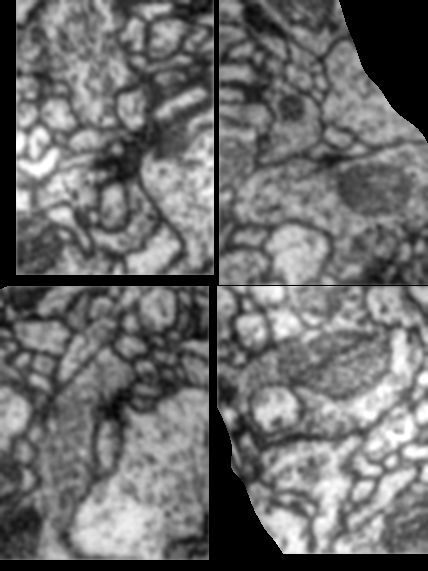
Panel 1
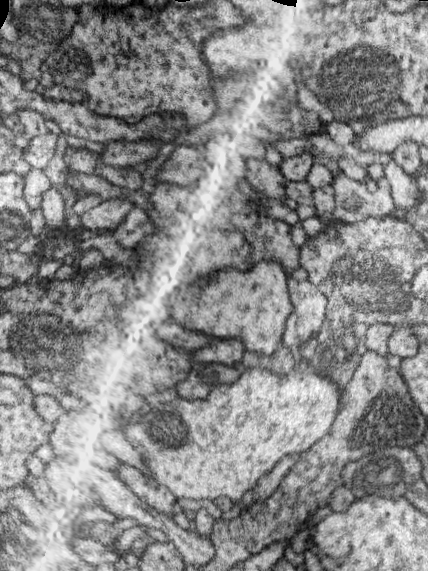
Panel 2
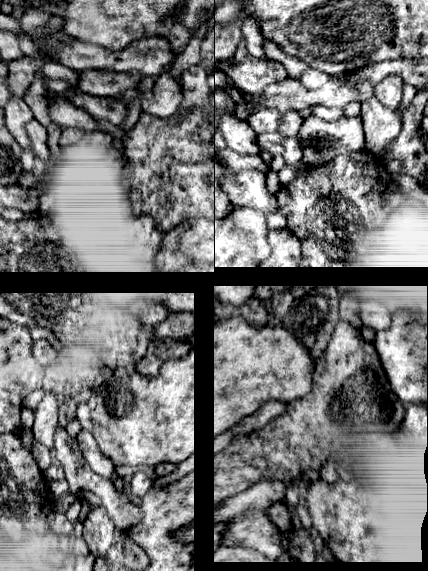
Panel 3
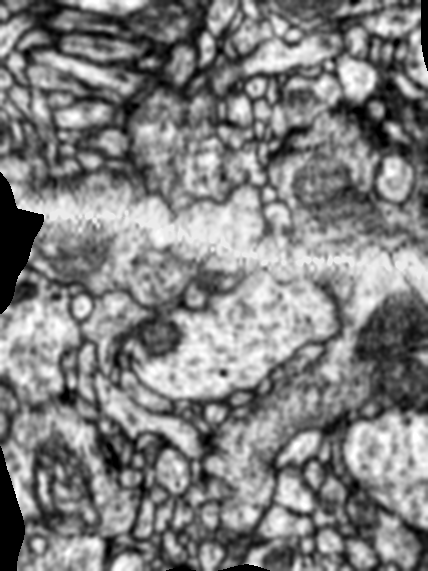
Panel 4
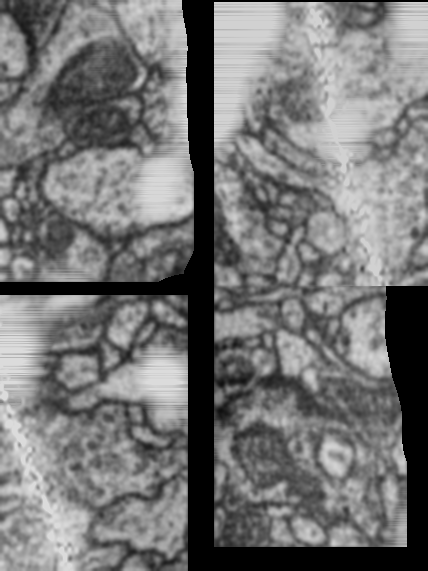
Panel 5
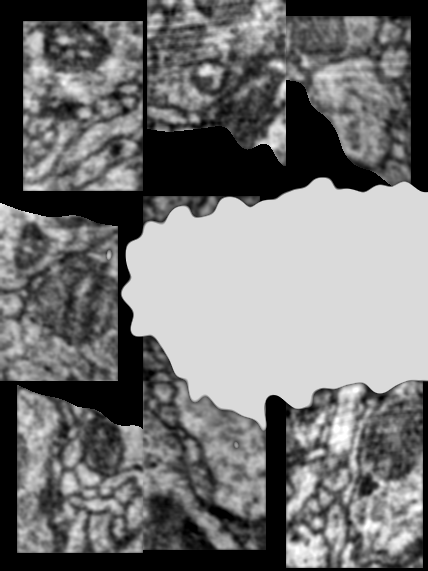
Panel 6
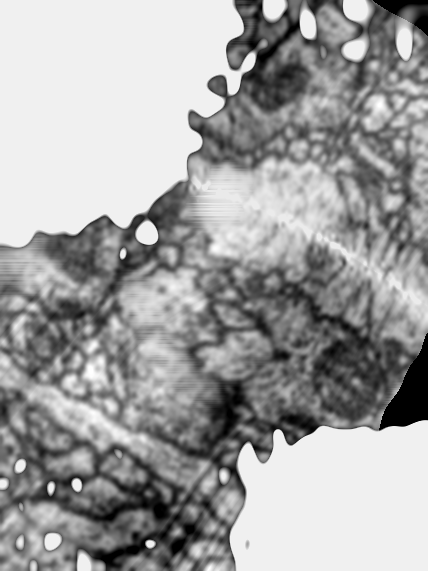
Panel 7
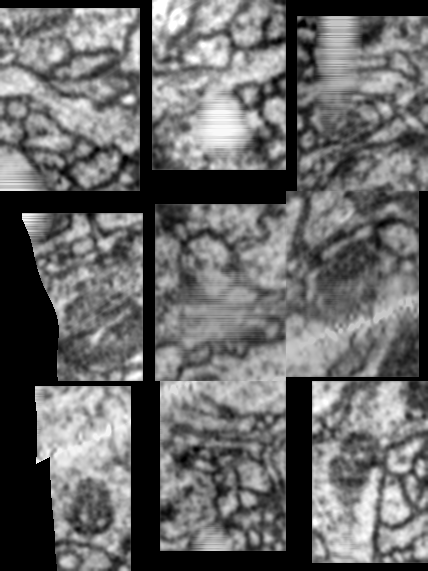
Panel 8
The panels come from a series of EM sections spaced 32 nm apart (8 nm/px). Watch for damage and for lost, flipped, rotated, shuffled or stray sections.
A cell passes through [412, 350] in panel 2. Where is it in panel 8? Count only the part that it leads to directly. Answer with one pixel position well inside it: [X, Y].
[406, 241]

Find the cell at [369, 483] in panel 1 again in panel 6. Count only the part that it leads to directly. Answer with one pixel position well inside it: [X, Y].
[337, 482]

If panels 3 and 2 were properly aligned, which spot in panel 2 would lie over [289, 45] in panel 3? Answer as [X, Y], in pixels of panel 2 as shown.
[321, 94]

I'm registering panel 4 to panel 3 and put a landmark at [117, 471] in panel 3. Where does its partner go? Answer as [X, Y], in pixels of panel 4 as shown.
[179, 405]

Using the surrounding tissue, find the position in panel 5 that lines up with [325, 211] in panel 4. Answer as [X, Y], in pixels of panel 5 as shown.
[261, 473]

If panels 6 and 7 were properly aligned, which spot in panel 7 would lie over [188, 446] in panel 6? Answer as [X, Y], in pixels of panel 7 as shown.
[244, 155]

